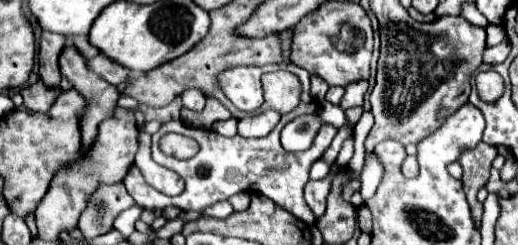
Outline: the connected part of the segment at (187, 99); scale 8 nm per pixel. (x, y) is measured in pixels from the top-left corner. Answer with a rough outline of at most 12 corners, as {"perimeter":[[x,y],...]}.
{"perimeter":[[200,89],[182,93],[186,109],[202,111],[206,95]]}

